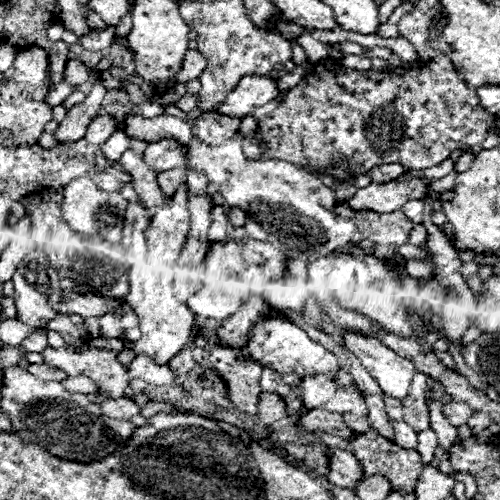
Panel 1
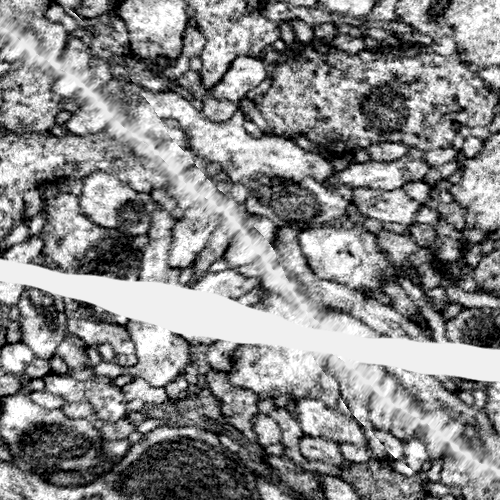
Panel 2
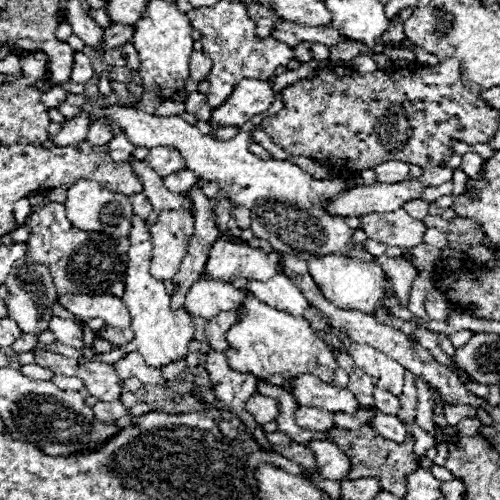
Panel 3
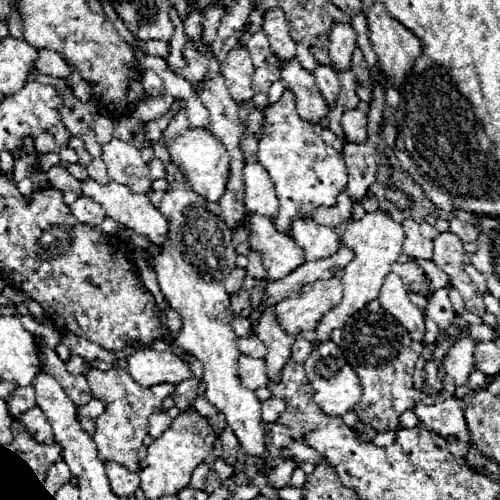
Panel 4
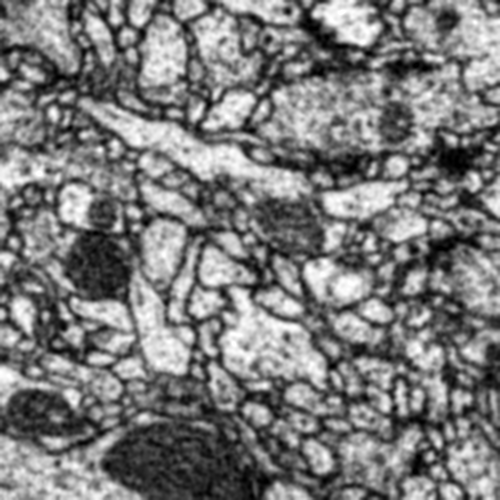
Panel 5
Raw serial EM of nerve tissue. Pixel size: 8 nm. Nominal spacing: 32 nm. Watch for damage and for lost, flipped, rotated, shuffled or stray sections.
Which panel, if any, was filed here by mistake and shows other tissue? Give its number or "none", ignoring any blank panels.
none

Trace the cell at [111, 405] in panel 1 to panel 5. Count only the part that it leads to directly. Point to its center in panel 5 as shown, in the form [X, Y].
[97, 413]

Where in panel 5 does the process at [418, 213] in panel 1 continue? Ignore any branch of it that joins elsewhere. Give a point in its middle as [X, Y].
[413, 199]

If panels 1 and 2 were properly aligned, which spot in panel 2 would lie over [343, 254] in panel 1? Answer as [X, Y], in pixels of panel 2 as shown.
[337, 227]

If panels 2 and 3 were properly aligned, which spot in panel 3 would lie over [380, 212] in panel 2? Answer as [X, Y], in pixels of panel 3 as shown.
[386, 236]

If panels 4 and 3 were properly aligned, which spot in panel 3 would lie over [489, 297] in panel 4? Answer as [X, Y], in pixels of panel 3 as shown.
[40, 375]

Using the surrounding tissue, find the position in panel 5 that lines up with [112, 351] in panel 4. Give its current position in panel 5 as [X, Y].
[275, 90]

